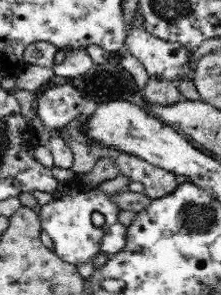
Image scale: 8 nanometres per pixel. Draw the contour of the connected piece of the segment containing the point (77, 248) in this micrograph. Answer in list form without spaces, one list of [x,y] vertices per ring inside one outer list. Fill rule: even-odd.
[[[71,180],[76,189],[67,191],[65,197],[54,198],[49,203],[40,208],[40,222],[42,229],[45,230],[53,240],[53,249],[63,261],[71,265],[83,265],[92,263],[93,257],[100,252],[99,243],[109,227],[113,223],[119,223],[119,207],[113,204],[108,194],[102,193],[99,186],[81,183]],[[101,213],[105,217],[105,222],[101,227],[93,224],[91,215]]]

